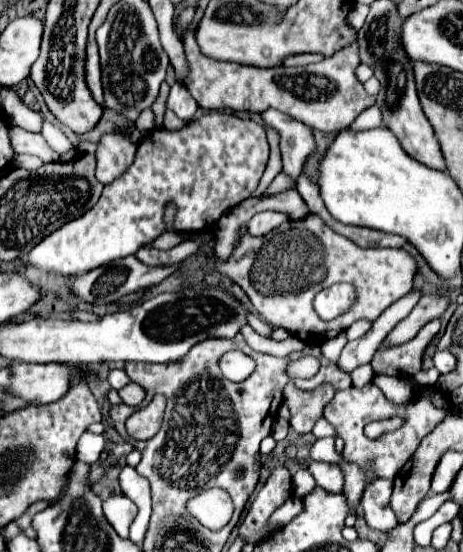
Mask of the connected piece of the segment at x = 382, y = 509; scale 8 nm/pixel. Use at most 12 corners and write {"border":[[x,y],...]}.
{"border":[[377,479],[361,507],[367,525],[389,533],[399,525],[389,507],[393,481]]}

